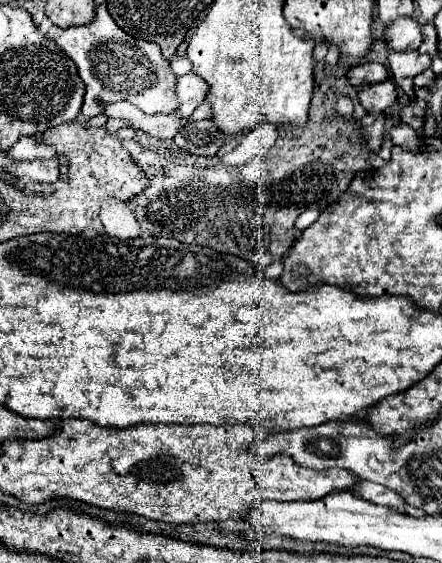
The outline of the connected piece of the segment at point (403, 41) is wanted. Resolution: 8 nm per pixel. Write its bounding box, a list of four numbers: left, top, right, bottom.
[383,17,421,49]

